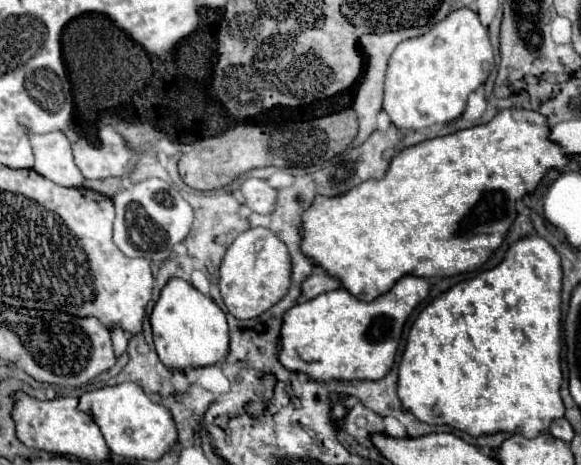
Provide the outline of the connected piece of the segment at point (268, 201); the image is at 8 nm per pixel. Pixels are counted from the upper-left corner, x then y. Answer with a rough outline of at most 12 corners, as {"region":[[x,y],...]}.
{"region":[[246,179],[240,193],[262,215],[276,207],[276,189],[262,179]]}

